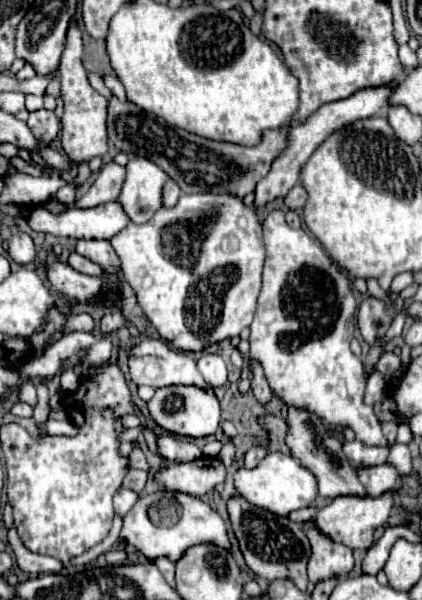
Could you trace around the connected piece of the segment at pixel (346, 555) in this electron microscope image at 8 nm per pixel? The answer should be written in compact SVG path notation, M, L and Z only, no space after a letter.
M306 521L302 527L306 535L310 537L310 545L312 545L312 557L308 563L308 579L312 583L318 583L332 577L338 577L338 579L348 577L348 573L354 569L352 549L346 545L338 545L330 541L328 537L322 537L322 533L318 533L312 521Z

